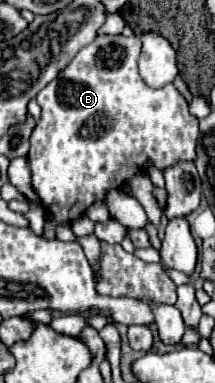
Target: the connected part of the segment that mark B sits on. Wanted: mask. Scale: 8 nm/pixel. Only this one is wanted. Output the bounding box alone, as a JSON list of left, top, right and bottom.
[29,35,199,239]

